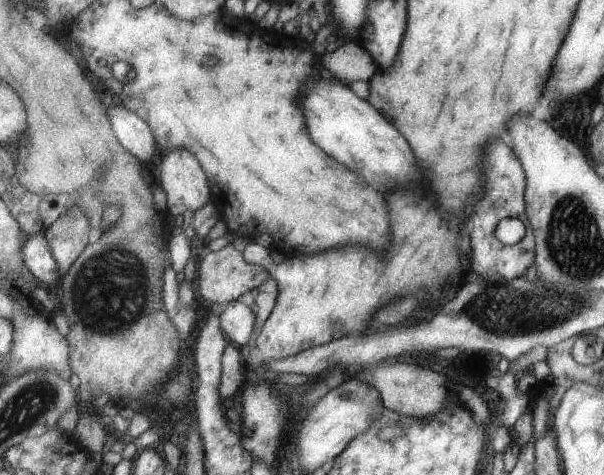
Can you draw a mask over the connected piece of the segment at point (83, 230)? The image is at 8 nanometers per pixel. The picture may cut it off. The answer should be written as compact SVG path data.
M73 205L46 230L46 239L61 270L71 268L90 245L91 227L90 216L84 208Z

